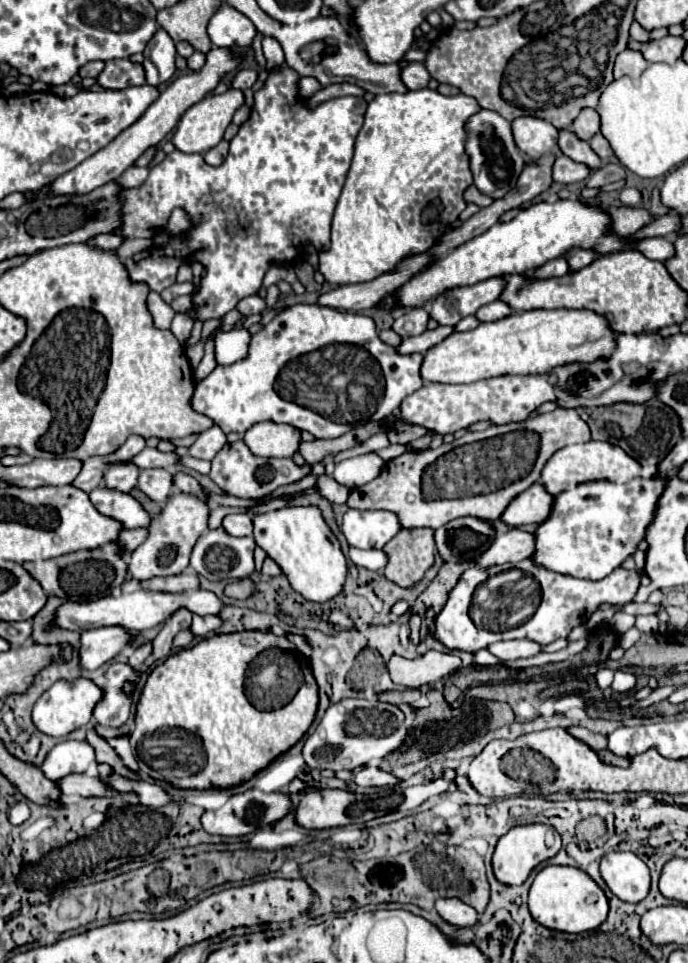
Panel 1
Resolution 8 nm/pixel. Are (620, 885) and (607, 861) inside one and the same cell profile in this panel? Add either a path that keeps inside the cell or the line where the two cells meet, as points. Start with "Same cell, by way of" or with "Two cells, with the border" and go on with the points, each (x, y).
Same cell, by way of (616, 870)

